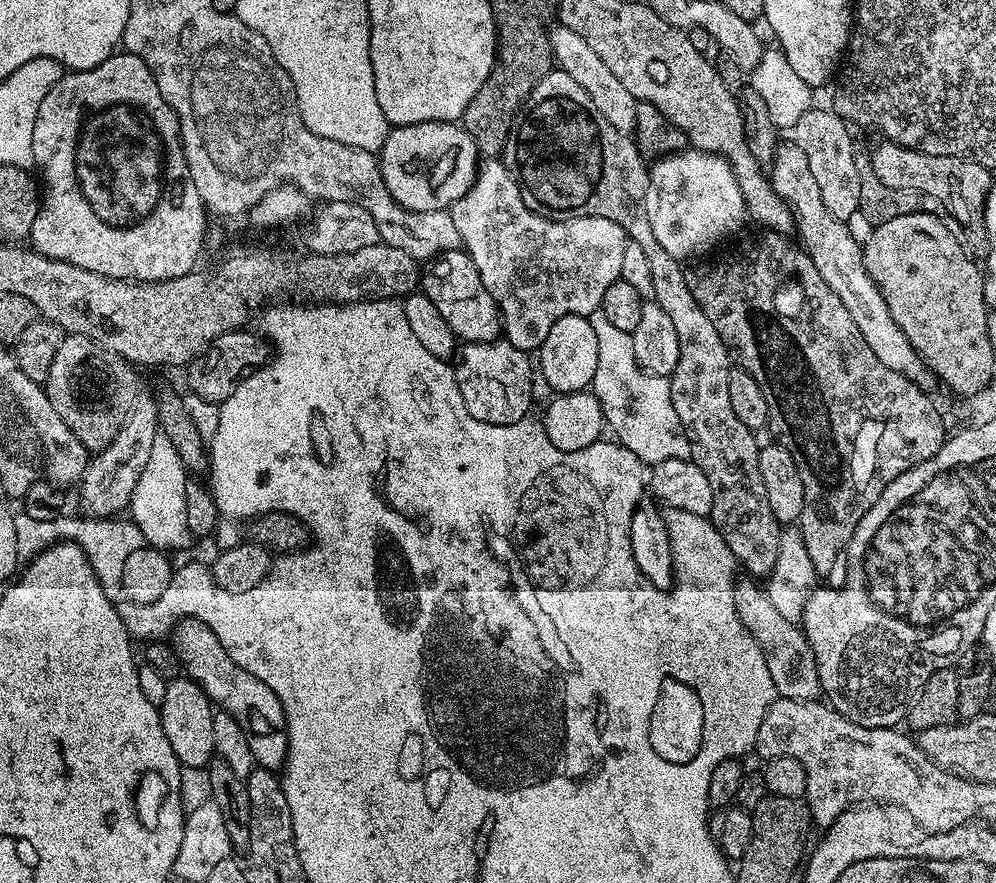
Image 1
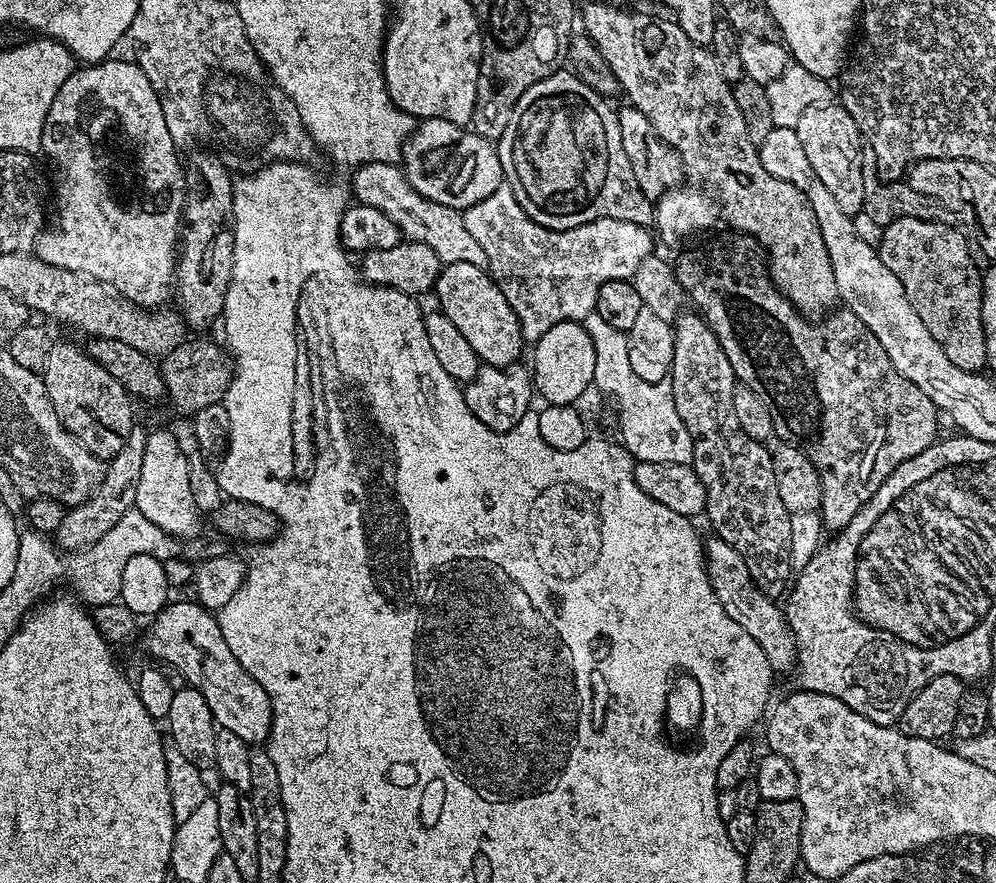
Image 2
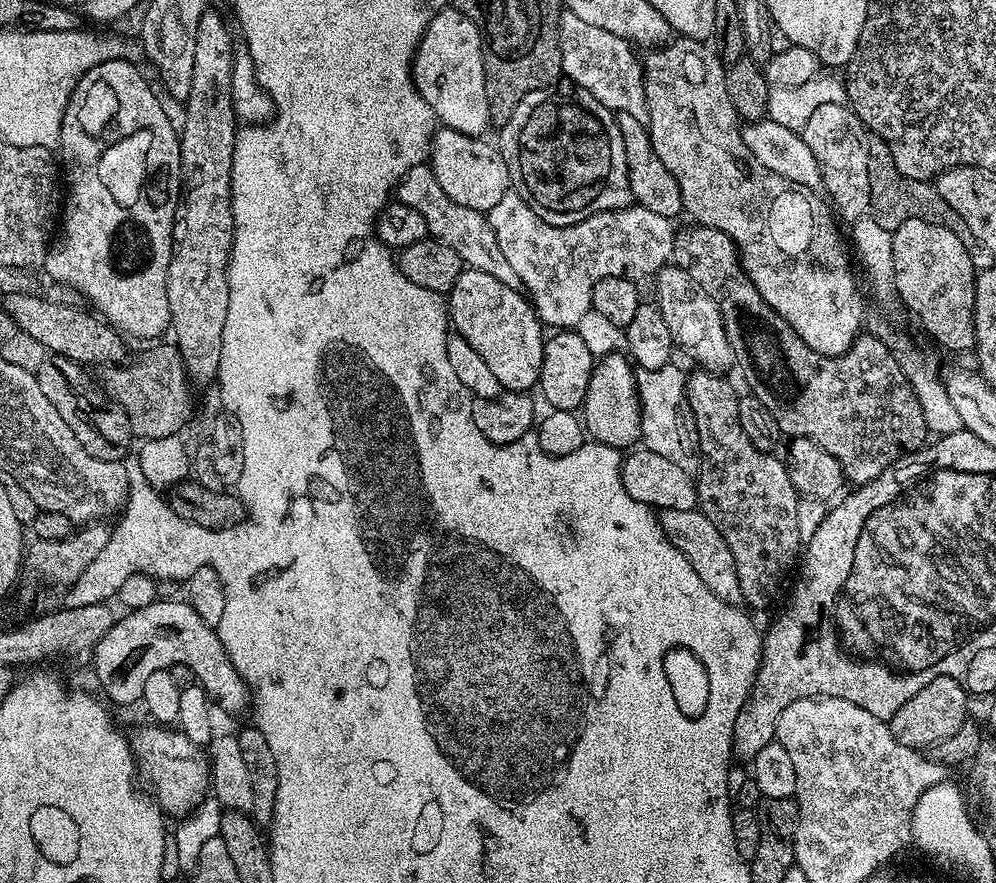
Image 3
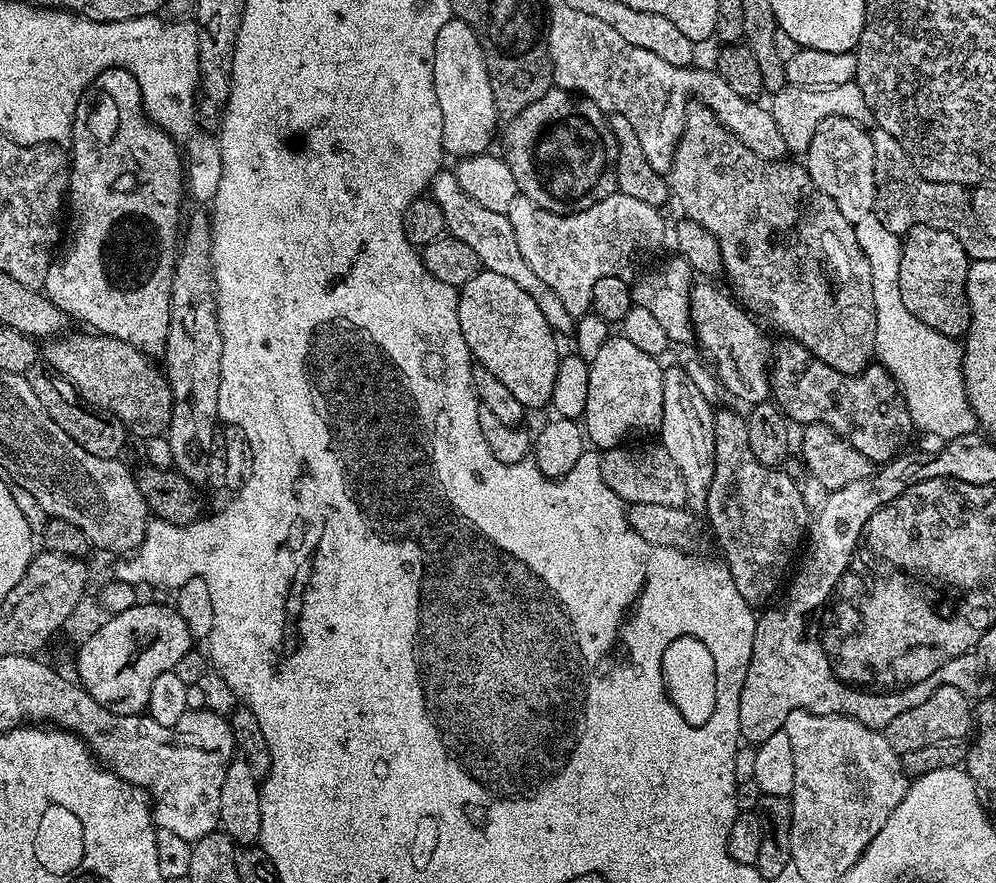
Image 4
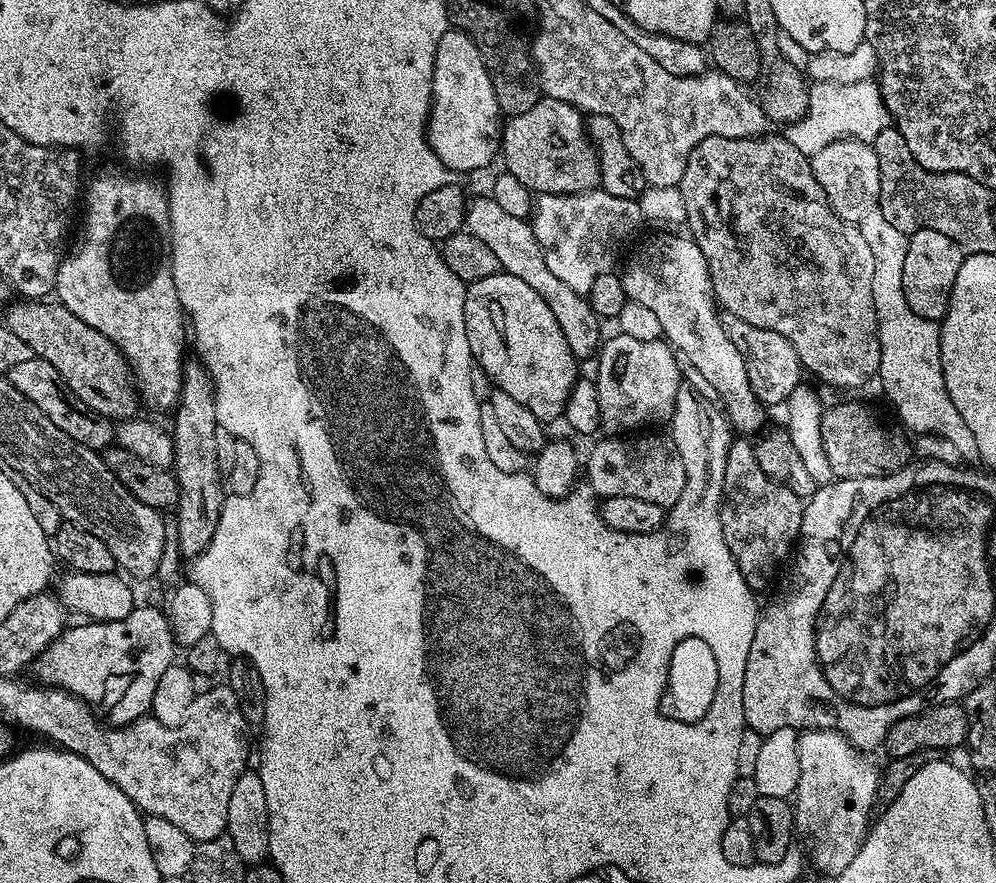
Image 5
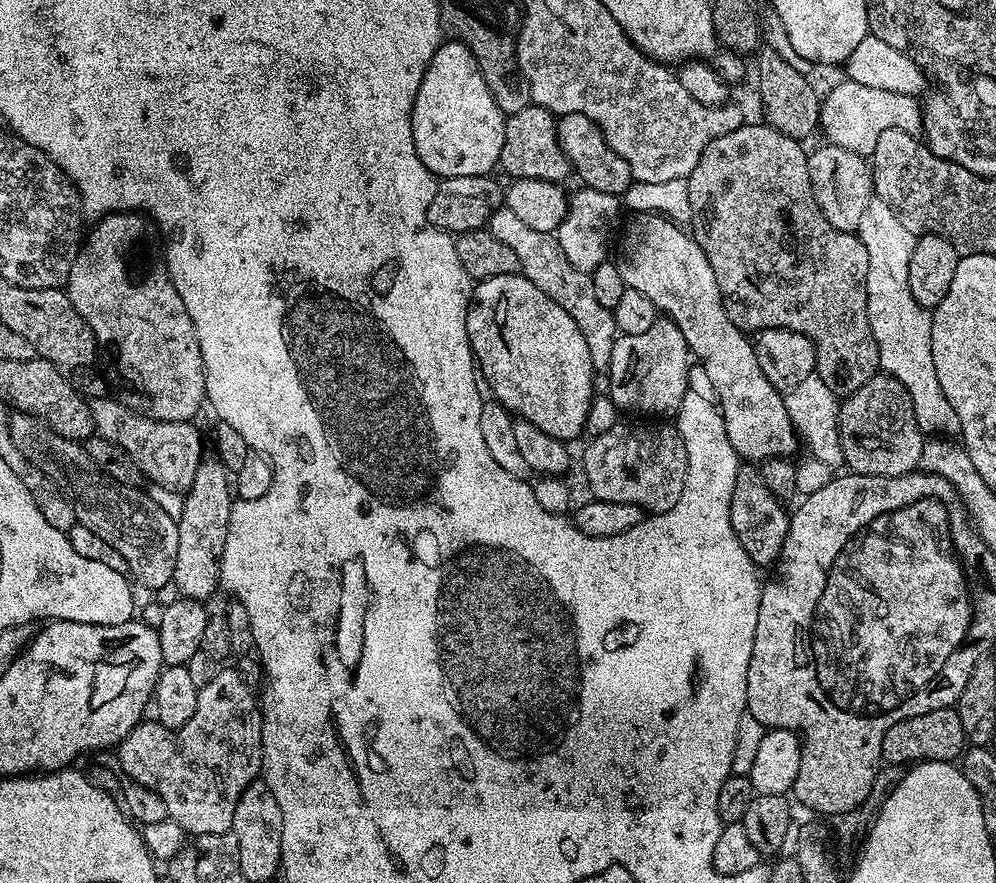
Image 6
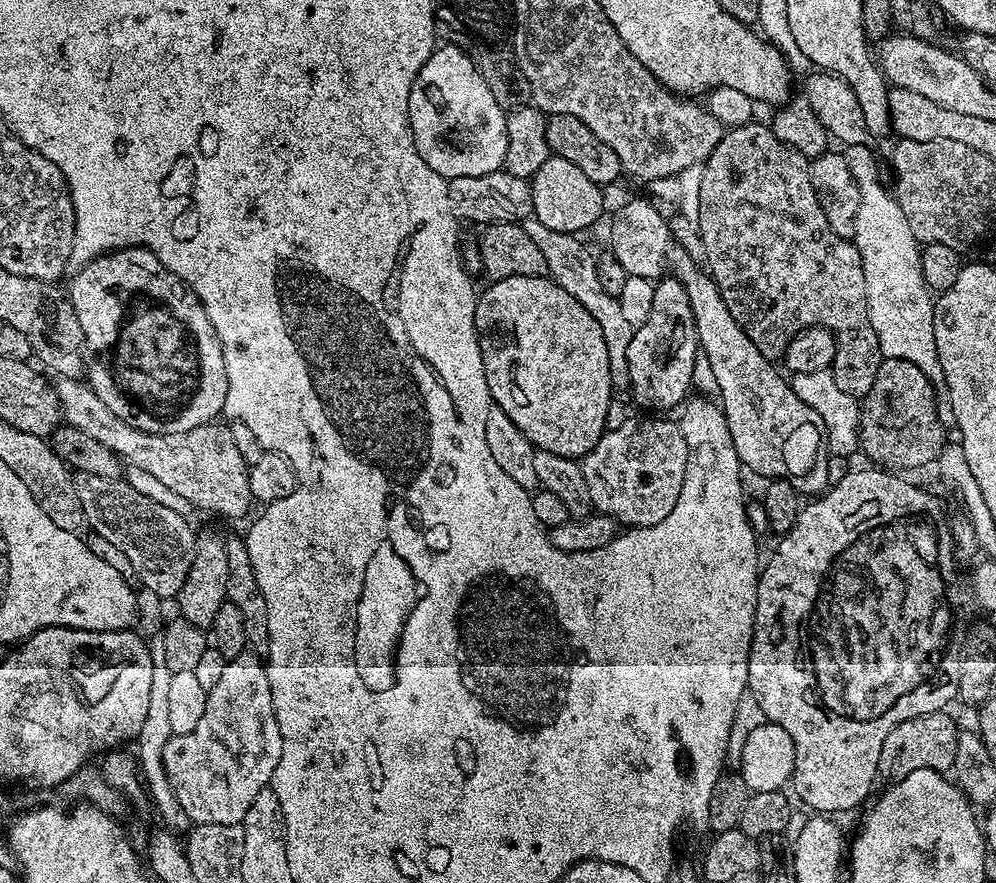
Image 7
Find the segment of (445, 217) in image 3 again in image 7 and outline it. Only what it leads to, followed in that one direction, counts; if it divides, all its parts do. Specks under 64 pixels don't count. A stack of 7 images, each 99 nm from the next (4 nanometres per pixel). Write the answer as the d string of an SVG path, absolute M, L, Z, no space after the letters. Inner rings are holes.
M534 218L523 221L522 226L526 230L526 234L530 234L534 246L538 246L538 250L542 252L542 258L546 258L548 276L551 280L558 286L562 286L562 290L566 290L566 294L578 298L578 302L582 302L582 306L586 306L586 310L590 310L594 322L598 322L598 326L602 326L602 338L606 338L606 354L610 354L610 374L613 385L617 389L627 389L629 387L627 347L630 346L634 330L622 314L619 299L606 294L606 290L602 290L602 286L598 283L598 270L593 253L588 253L584 249L583 242L573 233L550 230L550 226L542 226L542 222L538 222Z

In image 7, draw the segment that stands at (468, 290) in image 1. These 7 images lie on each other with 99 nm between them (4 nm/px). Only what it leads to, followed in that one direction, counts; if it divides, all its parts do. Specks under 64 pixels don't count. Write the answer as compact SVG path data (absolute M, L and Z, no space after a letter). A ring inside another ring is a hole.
M511 276L505 280L497 280L487 285L489 288L479 293L476 301L476 333L478 334L478 346L482 350L482 370L486 370L486 386L492 395L492 403L501 408L506 414L510 414L510 422L526 434L526 438L532 443L532 447L550 454L562 454L562 458L580 460L588 455L590 450L603 438L606 431L606 410L610 410L610 402L614 399L614 385L610 374L610 354L606 354L606 338L602 338L602 326L594 322L590 310L578 302L562 286L555 284L551 278L543 276Z

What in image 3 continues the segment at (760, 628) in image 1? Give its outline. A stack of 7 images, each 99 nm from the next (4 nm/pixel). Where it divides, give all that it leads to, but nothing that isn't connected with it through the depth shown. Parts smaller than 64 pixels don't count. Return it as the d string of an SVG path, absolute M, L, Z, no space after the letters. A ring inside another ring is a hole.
M691 508L690 510L663 510L659 513L660 528L664 537L681 552L694 566L698 578L718 599L726 604L741 603L740 587L738 586L738 570L734 562L734 554L730 554L730 546L726 546L726 538L718 534L718 526L706 518L706 514Z

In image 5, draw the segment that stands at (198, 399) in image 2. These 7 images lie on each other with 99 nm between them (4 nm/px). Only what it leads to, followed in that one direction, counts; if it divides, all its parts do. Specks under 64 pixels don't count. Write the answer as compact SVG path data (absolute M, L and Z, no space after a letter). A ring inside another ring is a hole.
M27 298L17 301L17 304L12 302L7 305L8 313L5 314L3 323L14 330L14 334L18 334L26 346L30 346L33 357L50 362L50 366L60 372L68 389L82 398L90 410L98 410L98 414L113 422L137 415L138 393L134 387L132 370L118 346L114 346L106 334L94 330L94 326L86 326L78 314L66 310L62 303Z

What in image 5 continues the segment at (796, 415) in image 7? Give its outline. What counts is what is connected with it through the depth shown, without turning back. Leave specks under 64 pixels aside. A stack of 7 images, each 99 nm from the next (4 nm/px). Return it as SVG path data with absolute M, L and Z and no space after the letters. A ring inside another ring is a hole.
M687 235L660 236L642 245L633 254L620 281L628 299L642 302L642 306L654 310L664 331L663 339L718 390L719 403L727 415L729 425L740 434L759 433L765 427L765 405L761 404L750 386L744 355L738 346L734 346L734 342L730 342L722 326L721 313L712 295L712 279L706 258L694 241Z

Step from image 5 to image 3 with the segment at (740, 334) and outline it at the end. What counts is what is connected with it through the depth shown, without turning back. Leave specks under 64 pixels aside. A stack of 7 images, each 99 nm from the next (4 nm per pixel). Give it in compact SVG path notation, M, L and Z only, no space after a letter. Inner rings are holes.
M665 266L656 273L654 277L656 283L656 297L654 303L660 309L662 318L666 318L666 327L672 335L673 345L677 349L685 348L694 359L697 360L701 369L710 372L720 372L724 368L733 367L734 357L730 338L726 334L724 319L720 316L718 306L686 274L686 270L675 266Z

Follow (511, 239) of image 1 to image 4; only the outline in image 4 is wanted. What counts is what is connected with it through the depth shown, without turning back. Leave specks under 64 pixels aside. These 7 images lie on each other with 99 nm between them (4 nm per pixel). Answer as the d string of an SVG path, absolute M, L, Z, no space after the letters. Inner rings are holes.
M613 192L611 196L594 202L581 212L551 212L542 210L530 198L517 194L507 212L510 226L514 226L514 238L518 242L518 250L522 250L522 258L554 294L558 294L558 302L566 306L566 310L574 318L579 318L592 307L592 287L598 278L624 276L627 268L635 260L643 258L647 252L652 252L664 240L664 220L661 209L646 206L646 202L638 202L638 198L630 198L621 192Z

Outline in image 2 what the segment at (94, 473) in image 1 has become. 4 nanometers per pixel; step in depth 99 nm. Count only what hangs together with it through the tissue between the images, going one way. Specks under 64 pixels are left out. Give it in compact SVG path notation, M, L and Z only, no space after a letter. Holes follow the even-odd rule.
M140 426L133 427L130 438L126 438L126 446L118 450L118 454L107 461L104 476L100 479L100 485L95 492L83 500L82 503L69 507L66 518L62 518L62 526L54 533L54 540L61 549L79 550L88 548L110 526L116 525L122 514L133 511L136 495L138 494L138 477L142 475L142 457L146 455L146 432Z

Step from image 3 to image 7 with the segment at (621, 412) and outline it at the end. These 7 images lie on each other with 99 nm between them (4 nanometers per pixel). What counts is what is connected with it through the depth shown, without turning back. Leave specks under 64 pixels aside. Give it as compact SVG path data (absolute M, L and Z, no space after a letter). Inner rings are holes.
M666 276L655 285L650 315L642 326L633 331L627 347L627 368L630 392L640 401L656 407L653 409L664 410L660 408L679 407L689 395L699 340L693 307L680 280Z

